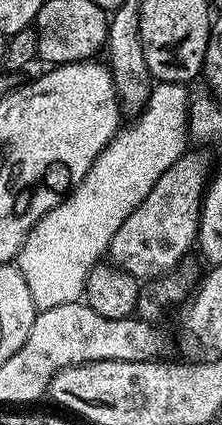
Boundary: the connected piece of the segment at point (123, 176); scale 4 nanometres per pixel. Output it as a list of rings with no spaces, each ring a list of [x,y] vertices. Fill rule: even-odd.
[[[161,81],[153,84],[148,106],[135,118],[132,126],[121,128],[120,132],[94,159],[86,179],[65,197],[54,211],[42,215],[42,219],[30,231],[18,254],[18,268],[30,287],[37,310],[62,307],[62,303],[74,303],[84,296],[86,279],[93,267],[107,254],[108,245],[114,239],[114,231],[134,215],[138,203],[150,195],[150,187],[162,179],[172,164],[186,152],[186,97],[185,86],[178,81]]]

